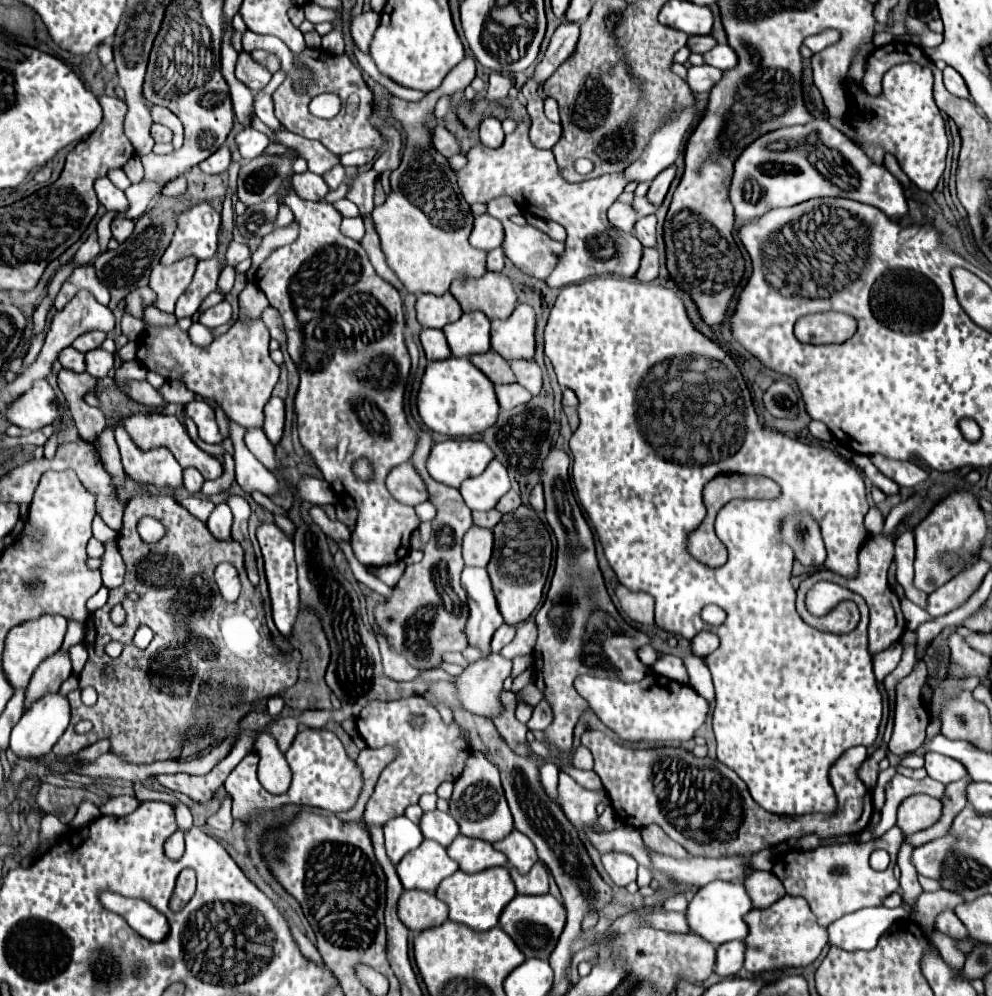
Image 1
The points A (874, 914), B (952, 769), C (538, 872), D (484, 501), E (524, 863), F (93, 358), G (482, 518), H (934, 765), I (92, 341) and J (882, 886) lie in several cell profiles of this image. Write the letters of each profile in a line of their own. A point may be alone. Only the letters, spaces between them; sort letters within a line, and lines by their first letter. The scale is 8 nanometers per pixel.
A
B H
C
D
E
F
G
I
J

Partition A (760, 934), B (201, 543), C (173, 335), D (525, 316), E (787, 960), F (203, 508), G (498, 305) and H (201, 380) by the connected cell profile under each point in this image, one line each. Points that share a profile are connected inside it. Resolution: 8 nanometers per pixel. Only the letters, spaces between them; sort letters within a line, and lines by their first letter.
A E
B
C H
D
F
G

